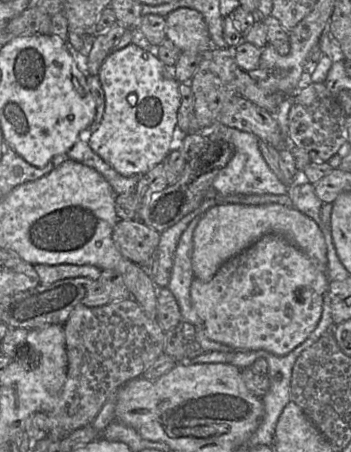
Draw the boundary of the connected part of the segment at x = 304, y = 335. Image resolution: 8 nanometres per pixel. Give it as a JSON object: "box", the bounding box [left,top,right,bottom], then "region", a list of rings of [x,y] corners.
{"box":[190,234,328,356],"region":[[[266,234],[227,261],[212,280],[205,282],[195,278],[190,295],[211,340],[236,351],[265,350],[284,356],[303,343],[316,328],[322,315],[323,298],[328,291],[328,284],[326,273],[300,248],[281,235]]]}

